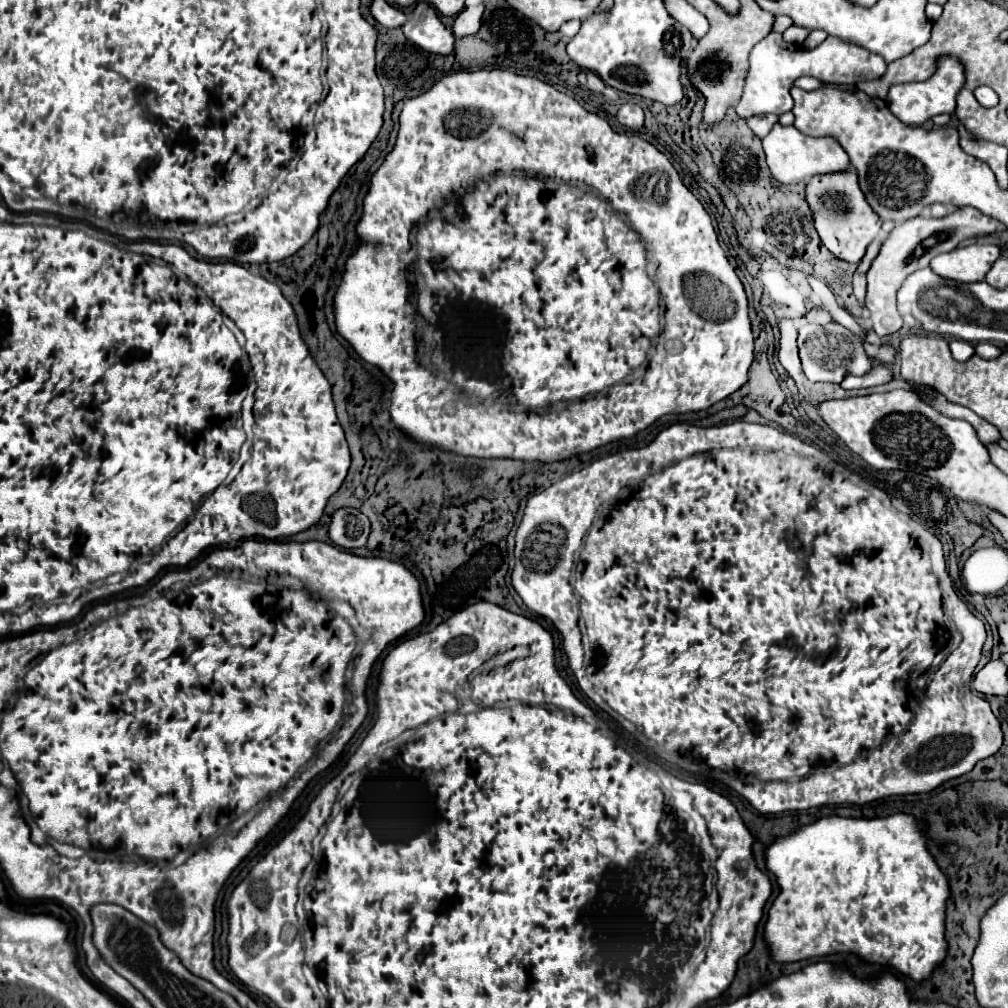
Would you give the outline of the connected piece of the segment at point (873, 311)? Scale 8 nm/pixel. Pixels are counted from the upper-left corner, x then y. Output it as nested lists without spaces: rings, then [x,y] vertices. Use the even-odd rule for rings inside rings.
[[[964,206],[956,208],[952,214],[946,214],[942,218],[926,218],[926,216],[914,216],[898,226],[894,226],[888,234],[888,238],[882,242],[878,256],[872,260],[868,276],[868,294],[866,294],[866,308],[870,310],[872,324],[878,336],[890,336],[902,328],[902,316],[896,310],[896,292],[914,270],[924,268],[930,264],[934,256],[940,252],[954,250],[962,240],[978,238],[978,236],[992,236],[998,232],[1004,232],[1004,224],[1000,220],[990,218],[982,214],[976,208]]]

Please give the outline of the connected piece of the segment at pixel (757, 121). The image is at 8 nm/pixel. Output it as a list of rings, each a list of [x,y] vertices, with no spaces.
[[[764,114],[764,116],[752,116],[752,118],[748,118],[748,126],[750,126],[750,130],[758,138],[764,138],[776,122],[778,122],[776,114]]]

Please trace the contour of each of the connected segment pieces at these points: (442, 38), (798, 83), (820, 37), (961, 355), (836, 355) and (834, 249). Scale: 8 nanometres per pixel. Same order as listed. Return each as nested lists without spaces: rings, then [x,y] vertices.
[[[428,2],[416,4],[408,22],[402,26],[402,32],[412,44],[416,44],[426,52],[442,56],[454,52],[456,38],[452,36],[452,30],[442,24],[438,12]]]
[[[800,77],[794,82],[794,86],[802,88],[804,90],[812,91],[821,88],[825,84],[813,77]]]
[[[812,30],[810,34],[808,34],[808,38],[804,40],[804,48],[808,48],[808,50],[812,50],[812,48],[816,48],[820,42],[824,42],[824,38],[826,38],[828,34],[826,32],[822,32],[822,30]]]
[[[952,340],[950,342],[950,352],[952,352],[954,360],[964,362],[964,360],[968,360],[974,354],[974,346],[968,344],[966,340]]]
[[[804,324],[800,328],[798,336],[798,348],[800,348],[800,360],[804,366],[804,372],[808,380],[812,382],[834,382],[840,384],[846,374],[864,376],[872,368],[872,360],[866,356],[862,338],[850,332],[848,328],[840,324],[832,326],[820,326],[820,324]]]
[[[850,166],[848,172],[830,172],[826,176],[812,176],[812,180],[808,180],[806,184],[806,202],[812,208],[814,228],[822,244],[836,258],[858,264],[866,252],[866,246],[878,234],[882,220],[866,202],[866,196],[858,184],[856,170]]]

